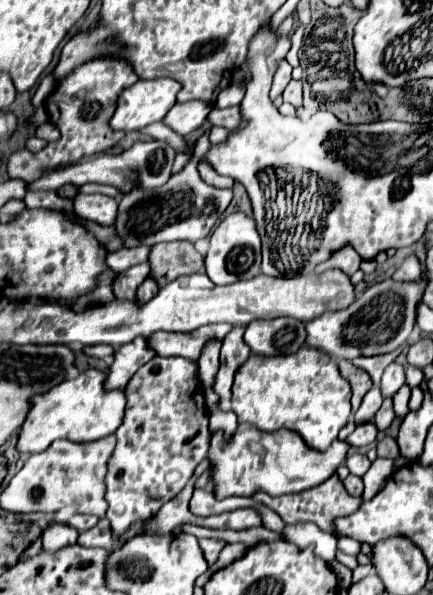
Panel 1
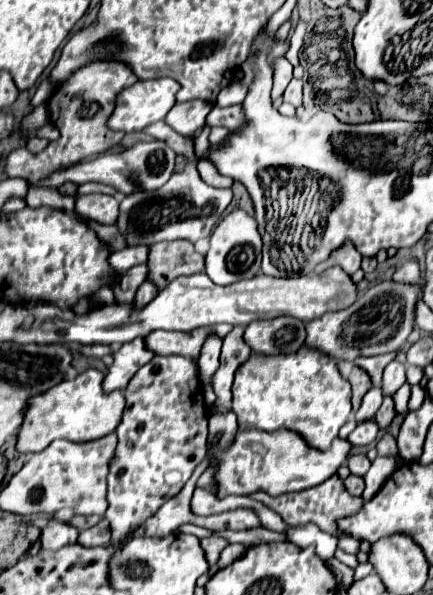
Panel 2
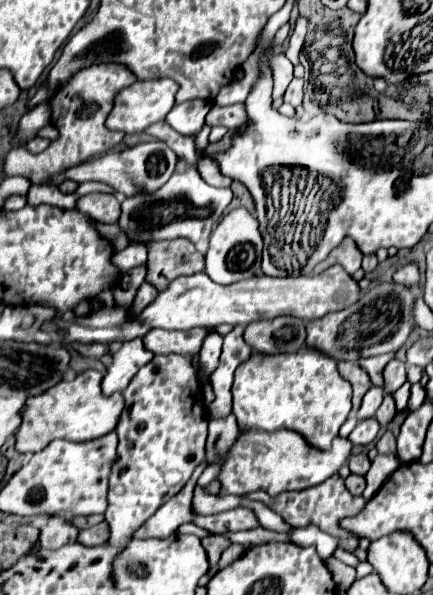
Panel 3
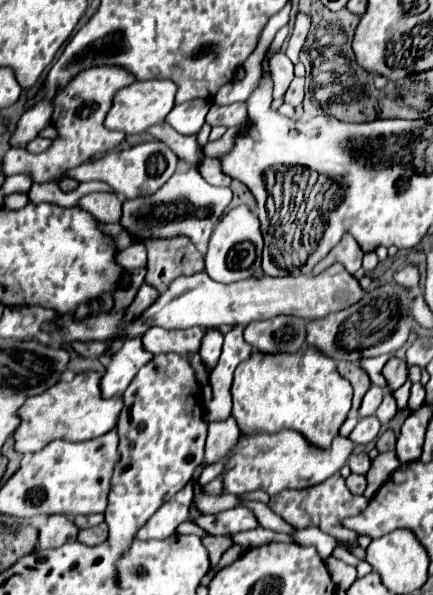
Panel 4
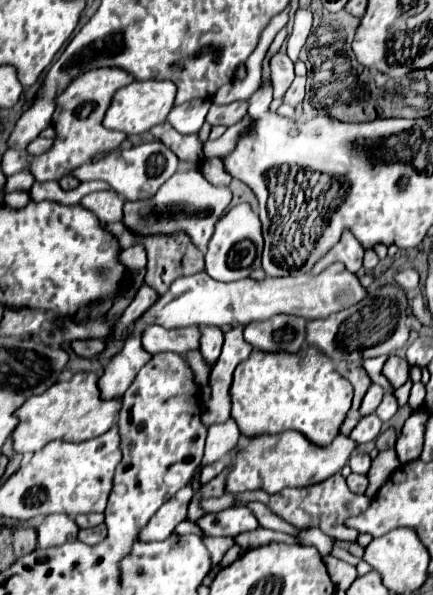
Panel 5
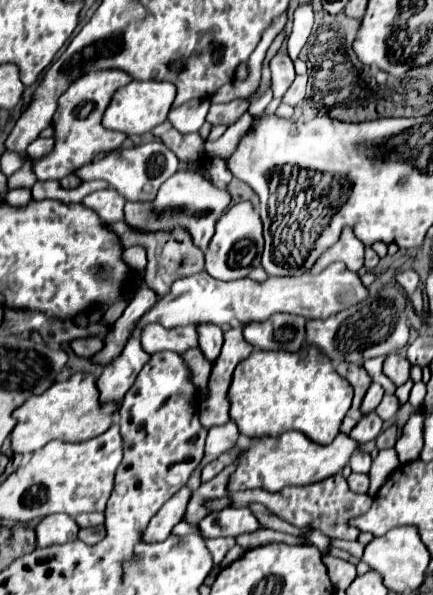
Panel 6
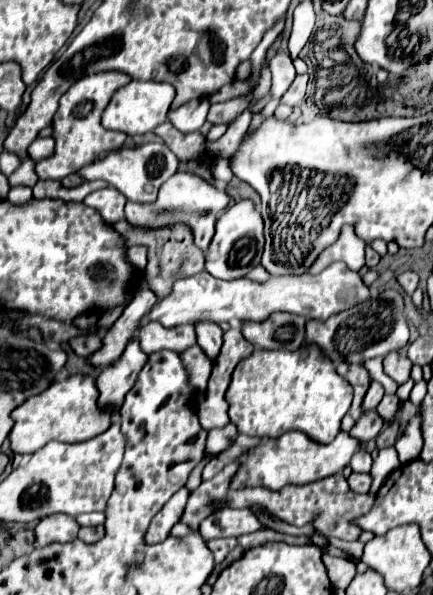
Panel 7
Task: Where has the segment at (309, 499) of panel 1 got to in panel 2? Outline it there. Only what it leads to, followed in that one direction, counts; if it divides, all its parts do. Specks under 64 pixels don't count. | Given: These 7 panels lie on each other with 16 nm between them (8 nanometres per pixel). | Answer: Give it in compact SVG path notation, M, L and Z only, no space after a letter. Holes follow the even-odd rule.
M338 474L330 476L324 484L318 484L316 488L308 488L304 492L290 492L290 494L282 494L282 496L268 496L266 492L254 492L250 498L266 504L270 510L280 514L282 520L286 524L290 524L290 526L314 522L320 530L324 530L324 532L328 532L332 536L338 536L338 538L340 538L340 532L336 528L336 520L358 512L362 508L362 502L364 502L362 498L356 498L356 496L348 494L348 490L344 488L344 484L342 484Z

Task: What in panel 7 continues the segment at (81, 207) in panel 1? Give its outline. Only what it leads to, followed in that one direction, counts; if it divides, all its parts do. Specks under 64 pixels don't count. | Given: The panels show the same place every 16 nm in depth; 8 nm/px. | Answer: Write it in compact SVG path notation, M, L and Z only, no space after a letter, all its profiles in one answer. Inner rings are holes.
M112 186L88 194L82 202L86 206L94 208L102 216L102 220L106 224L114 224L118 220L124 220L124 204L126 204L126 200Z

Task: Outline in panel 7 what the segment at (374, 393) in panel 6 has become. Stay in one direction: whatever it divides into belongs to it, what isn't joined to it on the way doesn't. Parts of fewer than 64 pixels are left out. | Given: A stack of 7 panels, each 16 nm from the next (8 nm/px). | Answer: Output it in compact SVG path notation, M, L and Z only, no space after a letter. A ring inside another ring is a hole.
M372 382L370 388L368 388L368 392L366 392L366 396L364 396L362 410L364 410L364 412L366 412L366 410L374 410L374 408L380 404L382 396L384 396L384 388L382 388L382 384Z

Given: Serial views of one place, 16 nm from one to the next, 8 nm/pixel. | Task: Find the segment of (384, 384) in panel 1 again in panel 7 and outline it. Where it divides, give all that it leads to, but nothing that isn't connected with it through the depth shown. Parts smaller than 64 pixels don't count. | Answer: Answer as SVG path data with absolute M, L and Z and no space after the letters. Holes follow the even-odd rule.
M390 352L386 358L384 358L384 372L400 386L404 384L408 378L410 378L410 368L412 368L412 362L408 358L402 358L398 352Z

